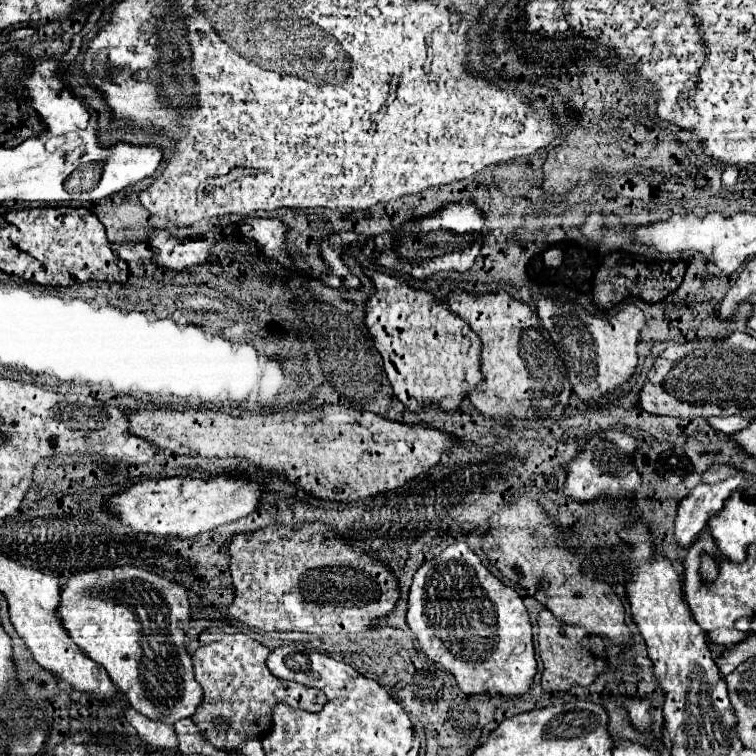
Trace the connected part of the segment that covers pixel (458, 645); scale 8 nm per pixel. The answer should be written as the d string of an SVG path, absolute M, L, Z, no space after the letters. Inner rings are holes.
M453 542L415 572L407 604L407 624L417 634L423 652L429 660L437 664L441 662L457 678L463 692L497 692L503 696L517 696L529 690L537 672L537 662L527 608L521 596L513 588L501 584L501 580L483 566L479 556L465 542Z

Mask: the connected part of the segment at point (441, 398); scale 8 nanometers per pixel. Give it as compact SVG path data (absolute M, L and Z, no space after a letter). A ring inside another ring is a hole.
M363 268L363 272L371 278L375 286L375 292L365 302L365 326L383 358L383 368L387 372L395 396L411 410L425 406L425 402L435 402L445 410L459 408L467 390L473 390L477 384L483 382L479 370L481 340L477 340L477 334L469 328L469 324L465 324L465 320L453 314L431 292L415 290L407 284L407 280L399 280L383 272L367 268Z

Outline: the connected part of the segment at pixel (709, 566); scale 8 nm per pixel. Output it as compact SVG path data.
M705 556L703 558L703 562L701 562L701 576L703 576L703 580L705 582L711 582L711 580L715 580L715 576L717 576L717 562L711 558L711 556Z

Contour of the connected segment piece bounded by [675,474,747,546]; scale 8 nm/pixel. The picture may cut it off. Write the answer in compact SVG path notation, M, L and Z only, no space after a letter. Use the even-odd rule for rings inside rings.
M741 474L735 478L723 480L721 484L695 486L689 492L689 496L685 496L679 504L679 516L675 522L675 540L681 542L683 546L691 544L699 536L699 532L707 526L709 518L721 510L727 496L731 496L737 488L743 488L745 482L747 482L747 476Z

